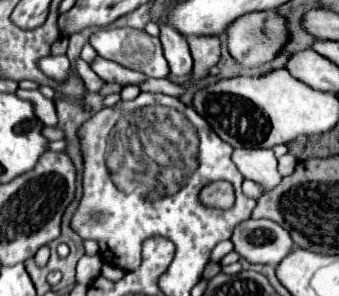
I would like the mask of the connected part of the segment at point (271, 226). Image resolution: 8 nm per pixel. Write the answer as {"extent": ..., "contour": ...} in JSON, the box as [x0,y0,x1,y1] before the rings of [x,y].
{"extent":[232,220,294,266],"contour":[[[246,220],[244,224],[236,226],[236,232],[232,234],[232,242],[234,242],[234,250],[246,258],[252,264],[272,264],[278,266],[292,250],[294,250],[294,242],[290,238],[290,234],[276,222],[272,220]]]}

